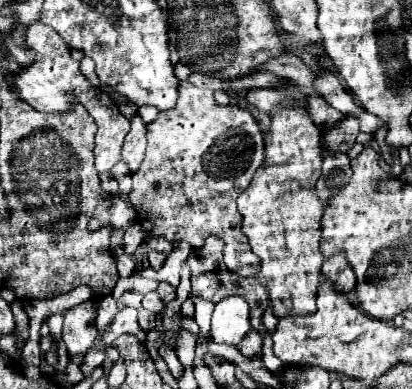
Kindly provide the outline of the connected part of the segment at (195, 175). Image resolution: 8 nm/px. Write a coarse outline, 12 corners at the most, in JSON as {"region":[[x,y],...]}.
{"region":[[182,82],[146,128],[132,206],[148,236],[240,252],[264,162],[252,114]]}

